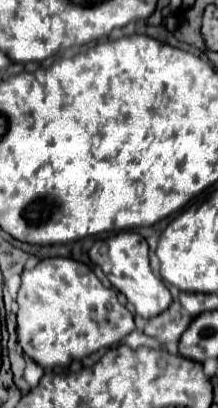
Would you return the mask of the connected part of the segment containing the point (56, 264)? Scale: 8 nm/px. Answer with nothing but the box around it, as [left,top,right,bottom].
[17,257,133,367]

